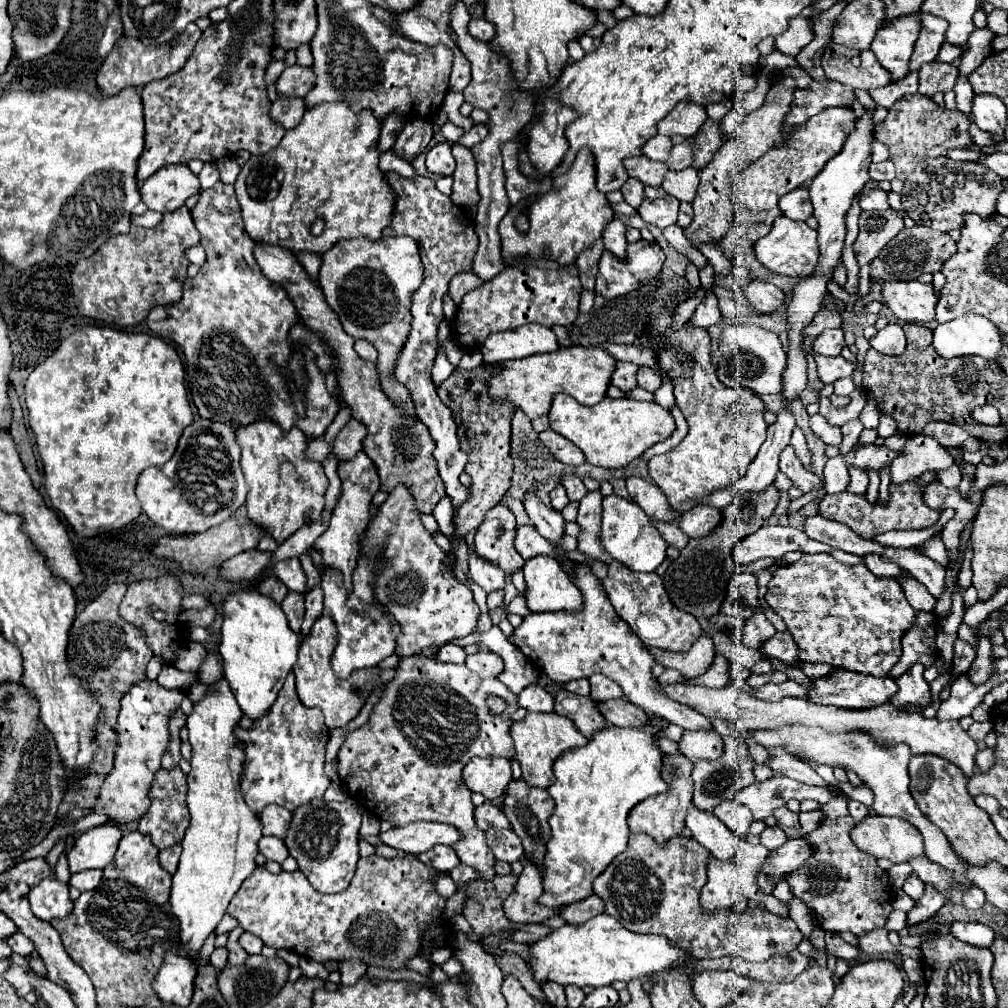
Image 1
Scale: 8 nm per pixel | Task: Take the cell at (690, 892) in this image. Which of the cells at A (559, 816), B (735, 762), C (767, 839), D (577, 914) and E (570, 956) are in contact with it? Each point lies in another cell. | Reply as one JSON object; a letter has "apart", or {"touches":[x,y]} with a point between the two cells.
{"A":{"touches":[610,862]},"B":"apart","C":"apart","D":{"touches":[600,899]},"E":{"touches":[647,933]}}

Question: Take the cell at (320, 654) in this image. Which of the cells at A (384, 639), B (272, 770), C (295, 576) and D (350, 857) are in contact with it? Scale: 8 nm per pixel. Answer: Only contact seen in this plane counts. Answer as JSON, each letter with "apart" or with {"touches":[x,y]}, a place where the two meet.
{"A":{"touches":[333,651]},"B":{"touches":[309,706]},"C":"apart","D":"apart"}

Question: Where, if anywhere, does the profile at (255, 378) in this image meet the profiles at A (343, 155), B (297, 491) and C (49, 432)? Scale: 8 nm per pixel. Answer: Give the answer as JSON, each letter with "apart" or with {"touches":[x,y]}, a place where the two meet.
{"A":{"touches":[241,216]},"B":{"touches":[278,425]},"C":{"touches":[165,340]}}

